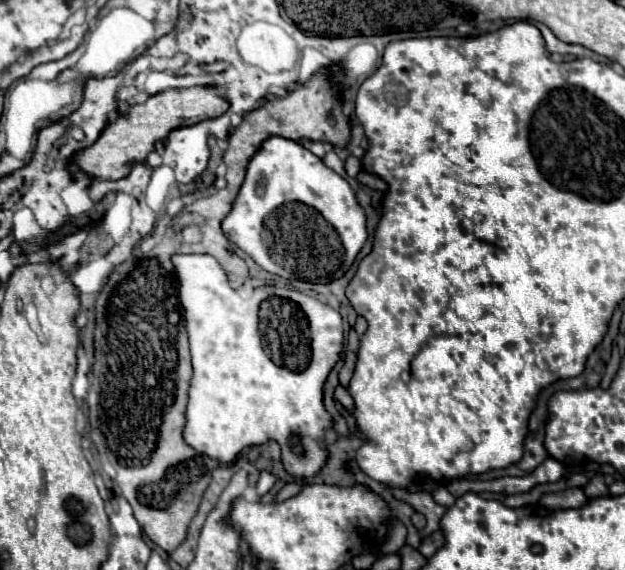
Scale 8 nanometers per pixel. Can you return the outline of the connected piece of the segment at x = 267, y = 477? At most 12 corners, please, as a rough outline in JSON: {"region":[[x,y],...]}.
{"region":[[260,473],[258,479],[258,495],[264,497],[272,485],[274,475],[272,473]]}

